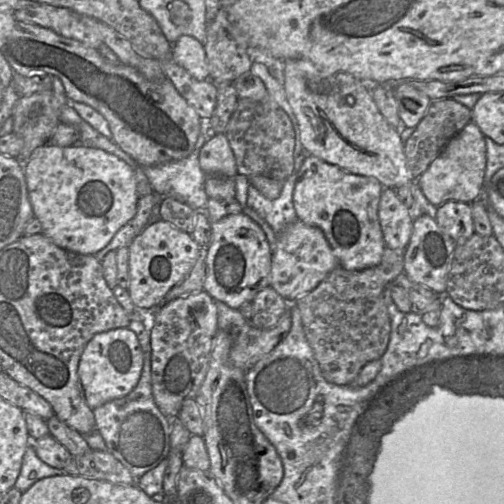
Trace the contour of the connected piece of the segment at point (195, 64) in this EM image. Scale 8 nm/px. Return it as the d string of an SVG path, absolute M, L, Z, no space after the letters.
M188 35L180 36L172 45L170 57L197 80L209 79L205 48L195 38Z

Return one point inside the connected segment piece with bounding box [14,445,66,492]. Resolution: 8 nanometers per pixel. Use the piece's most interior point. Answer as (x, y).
(33, 469)

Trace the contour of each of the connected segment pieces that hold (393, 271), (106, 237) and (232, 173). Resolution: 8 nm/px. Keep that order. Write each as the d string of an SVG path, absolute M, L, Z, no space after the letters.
M385 246L379 264L362 270L333 269L319 285L290 303L300 314L306 339L326 381L350 384L369 361L380 359L390 337L384 290L404 273L404 250Z
M47 143L33 151L30 157L23 163L23 171L27 183L29 201L34 217L41 222L42 233L51 239L57 246L65 250L83 255L94 255L107 246L116 232L124 225L126 225L136 214L138 190L135 170L117 156L110 154L102 149L84 147L82 145L59 147L51 143Z
M215 133L199 151L199 164L207 175L236 177L237 164L225 134Z

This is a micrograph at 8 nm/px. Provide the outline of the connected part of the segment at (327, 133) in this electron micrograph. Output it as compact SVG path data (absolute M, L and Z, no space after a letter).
M287 59L284 61L282 84L298 122L301 144L308 154L352 174L373 177L384 188L398 188L416 183L406 165L404 142L399 131L386 121L373 99L370 87L373 83L363 82L345 72L323 78L310 61Z

